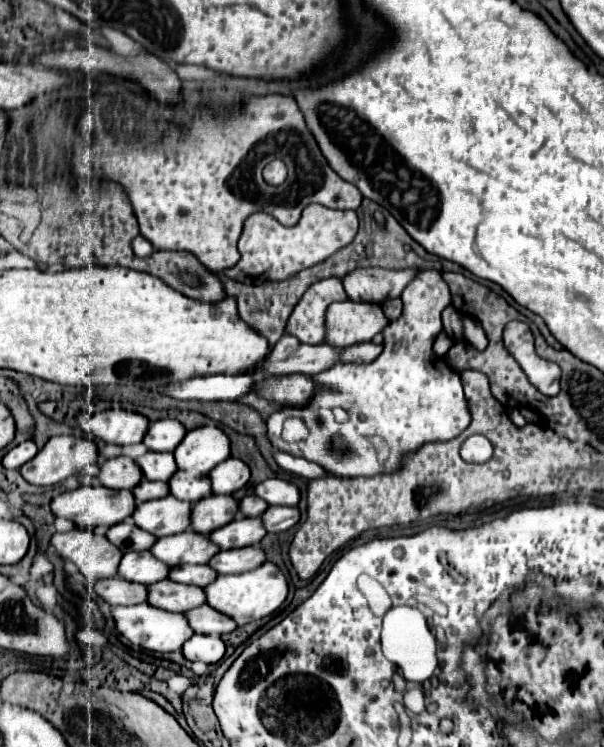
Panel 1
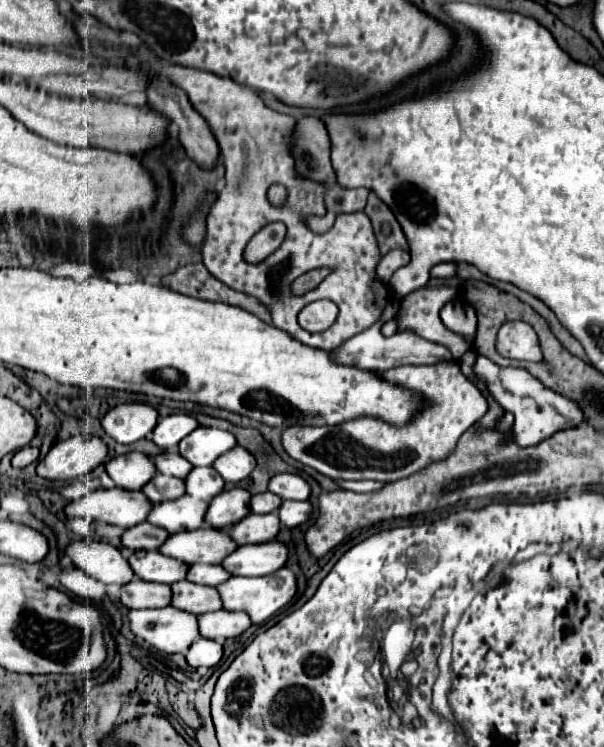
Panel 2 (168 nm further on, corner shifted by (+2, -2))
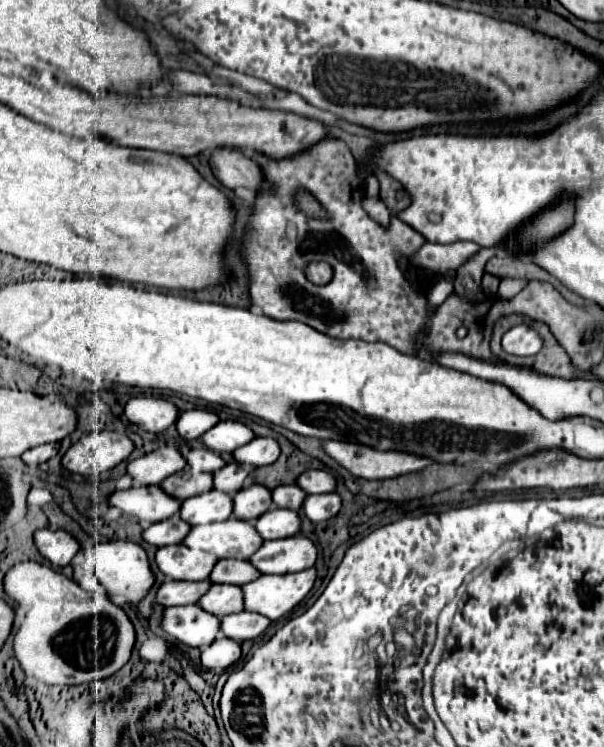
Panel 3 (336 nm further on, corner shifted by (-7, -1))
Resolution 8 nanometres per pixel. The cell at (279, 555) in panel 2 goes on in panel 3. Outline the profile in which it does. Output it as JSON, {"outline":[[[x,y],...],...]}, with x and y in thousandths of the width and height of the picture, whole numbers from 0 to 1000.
{"outline":[[[482,718],[469,723],[442,723],[412,747],[432,768],[475,768],[515,760],[525,747],[522,728],[505,718]]]}

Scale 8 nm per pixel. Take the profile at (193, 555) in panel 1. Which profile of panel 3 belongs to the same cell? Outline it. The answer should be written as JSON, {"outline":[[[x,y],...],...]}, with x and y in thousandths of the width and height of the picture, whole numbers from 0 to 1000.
{"outline":[[[382,691],[373,699],[316,707],[303,728],[316,736],[356,742],[359,747],[409,750],[435,728],[435,720],[425,715],[416,699]]]}

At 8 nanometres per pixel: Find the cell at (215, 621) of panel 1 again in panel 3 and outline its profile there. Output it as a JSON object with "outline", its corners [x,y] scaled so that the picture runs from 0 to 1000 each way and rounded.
{"outline":[[[402,817],[402,819],[366,827],[366,849],[389,859],[406,859],[406,857],[419,857],[432,851],[445,835],[449,835],[445,827]]]}

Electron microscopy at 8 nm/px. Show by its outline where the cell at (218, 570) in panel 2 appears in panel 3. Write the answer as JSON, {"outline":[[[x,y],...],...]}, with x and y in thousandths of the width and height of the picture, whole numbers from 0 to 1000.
{"outline":[[[363,750],[349,768],[346,768],[346,776],[349,779],[363,779],[363,782],[389,782],[389,784],[399,784],[406,779],[416,779],[419,774],[432,771],[409,750],[402,752],[392,752],[392,750]]]}

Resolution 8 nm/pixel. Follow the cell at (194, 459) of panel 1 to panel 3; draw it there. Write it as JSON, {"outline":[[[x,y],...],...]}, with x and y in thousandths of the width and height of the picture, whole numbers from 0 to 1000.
{"outline":[[[379,562],[379,565],[363,565],[363,568],[353,570],[349,576],[343,576],[343,578],[333,584],[329,592],[333,592],[343,602],[349,602],[349,605],[356,605],[356,608],[369,608],[369,605],[379,605],[379,608],[382,608],[382,605],[392,602],[396,597],[416,592],[419,584],[422,584],[422,581],[419,581],[406,568]]]}

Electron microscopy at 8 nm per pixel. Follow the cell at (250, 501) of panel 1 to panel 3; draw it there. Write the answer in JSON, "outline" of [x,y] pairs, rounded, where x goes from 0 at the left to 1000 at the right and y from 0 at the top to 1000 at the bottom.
{"outline":[[[459,651],[452,656],[452,675],[459,680],[478,680],[478,683],[495,683],[498,672],[505,669],[505,659],[495,651]]]}

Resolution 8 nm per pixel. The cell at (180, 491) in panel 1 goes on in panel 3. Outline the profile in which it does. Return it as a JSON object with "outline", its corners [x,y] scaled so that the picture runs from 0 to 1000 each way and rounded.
{"outline":[[[373,621],[369,627],[353,632],[353,656],[363,659],[382,659],[382,664],[399,656],[402,643],[409,640],[412,629],[406,624],[392,624],[392,621]]]}

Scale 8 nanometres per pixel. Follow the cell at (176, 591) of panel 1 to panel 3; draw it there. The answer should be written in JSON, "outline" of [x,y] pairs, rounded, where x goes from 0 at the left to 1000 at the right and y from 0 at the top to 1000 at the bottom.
{"outline":[[[353,782],[326,806],[336,817],[346,822],[369,827],[373,822],[399,819],[402,806],[399,806],[399,787],[396,784],[379,784],[379,782]]]}

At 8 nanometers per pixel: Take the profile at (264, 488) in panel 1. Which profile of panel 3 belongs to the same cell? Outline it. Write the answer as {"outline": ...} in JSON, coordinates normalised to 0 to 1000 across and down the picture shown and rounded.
{"outline":[[[508,629],[488,643],[505,661],[541,661],[555,656],[555,640],[535,629]]]}

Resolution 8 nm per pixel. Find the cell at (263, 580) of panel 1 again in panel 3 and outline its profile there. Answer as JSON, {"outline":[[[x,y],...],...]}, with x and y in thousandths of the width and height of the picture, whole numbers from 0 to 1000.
{"outline":[[[522,760],[469,771],[429,771],[399,784],[406,817],[459,830],[485,817],[522,779]]]}

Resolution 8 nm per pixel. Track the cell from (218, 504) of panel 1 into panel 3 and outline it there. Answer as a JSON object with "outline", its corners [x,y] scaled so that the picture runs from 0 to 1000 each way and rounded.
{"outline":[[[416,648],[412,653],[399,653],[386,664],[386,691],[396,696],[425,696],[452,677],[449,656],[432,648]]]}

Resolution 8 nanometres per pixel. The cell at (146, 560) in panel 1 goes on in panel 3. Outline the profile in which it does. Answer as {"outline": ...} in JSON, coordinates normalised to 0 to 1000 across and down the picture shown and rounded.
{"outline":[[[286,728],[263,734],[257,752],[273,768],[273,776],[343,776],[359,747],[353,747],[353,742],[333,742],[310,731]]]}

